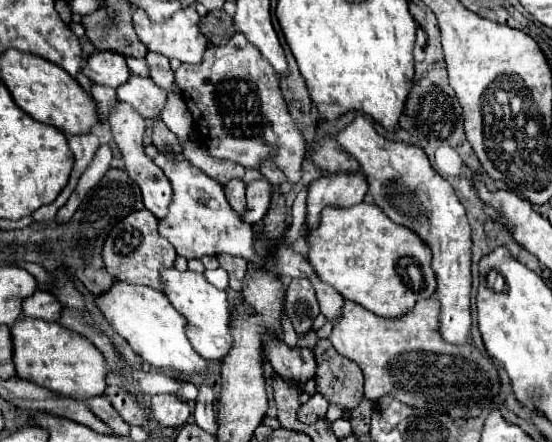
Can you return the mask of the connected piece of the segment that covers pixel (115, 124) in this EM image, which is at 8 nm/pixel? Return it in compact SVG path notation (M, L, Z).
M117 104L117 108L111 110L109 114L109 124L111 124L111 132L113 132L113 138L123 154L123 160L125 160L125 170L127 174L139 184L141 188L141 194L143 194L143 202L145 202L145 208L149 212L153 212L153 216L157 216L157 220L165 220L167 212L169 212L169 204L173 200L173 192L171 192L171 184L167 180L167 176L163 174L163 170L143 152L143 144L141 144L141 136L143 136L143 130L145 130L145 120L129 106L129 104Z

